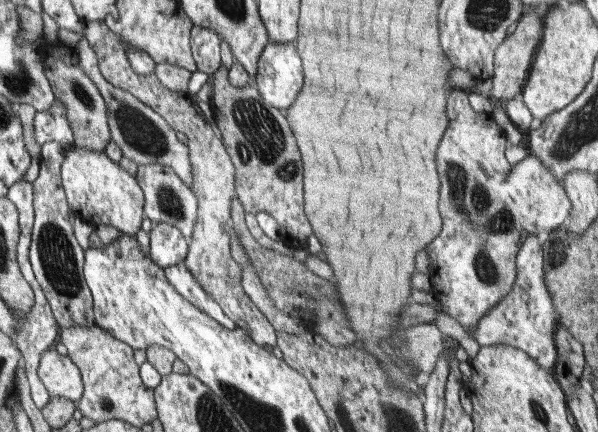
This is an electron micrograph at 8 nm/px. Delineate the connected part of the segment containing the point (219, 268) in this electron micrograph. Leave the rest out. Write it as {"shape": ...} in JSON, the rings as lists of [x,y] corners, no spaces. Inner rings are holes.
{"shape":[[[104,20],[84,22],[83,29],[85,37],[93,47],[99,59],[101,73],[104,78],[112,83],[114,86],[121,88],[133,94],[137,99],[140,99],[145,105],[153,108],[161,117],[167,120],[167,123],[177,132],[185,133],[188,139],[187,145],[189,148],[189,159],[192,167],[193,181],[191,190],[197,196],[198,210],[197,221],[193,230],[193,235],[189,240],[188,254],[183,262],[187,264],[189,273],[195,277],[195,281],[201,285],[201,289],[213,299],[227,317],[233,322],[244,322],[249,328],[252,341],[259,346],[276,346],[276,331],[273,329],[273,324],[267,321],[267,317],[250,301],[248,296],[242,289],[242,268],[230,254],[230,235],[226,230],[226,225],[231,223],[231,202],[232,197],[236,195],[235,187],[235,166],[231,161],[228,151],[225,149],[223,142],[218,135],[215,135],[213,127],[207,122],[203,116],[197,103],[186,93],[179,91],[171,91],[165,87],[156,77],[155,74],[139,75],[133,71],[126,49],[124,45],[118,40],[117,35],[109,29],[109,26]]]}

